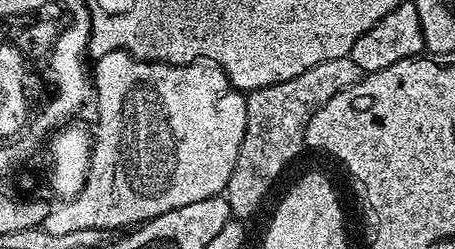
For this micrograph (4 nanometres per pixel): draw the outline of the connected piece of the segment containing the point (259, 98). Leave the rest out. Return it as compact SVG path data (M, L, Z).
M338 57L334 61L322 61L322 65L306 69L306 73L298 73L290 81L247 92L246 133L238 149L238 161L234 161L234 173L230 173L230 181L222 192L237 220L248 221L267 197L272 182L287 169L288 162L305 150L306 125L316 110L326 105L334 93L354 86L361 77L362 72L350 57Z

